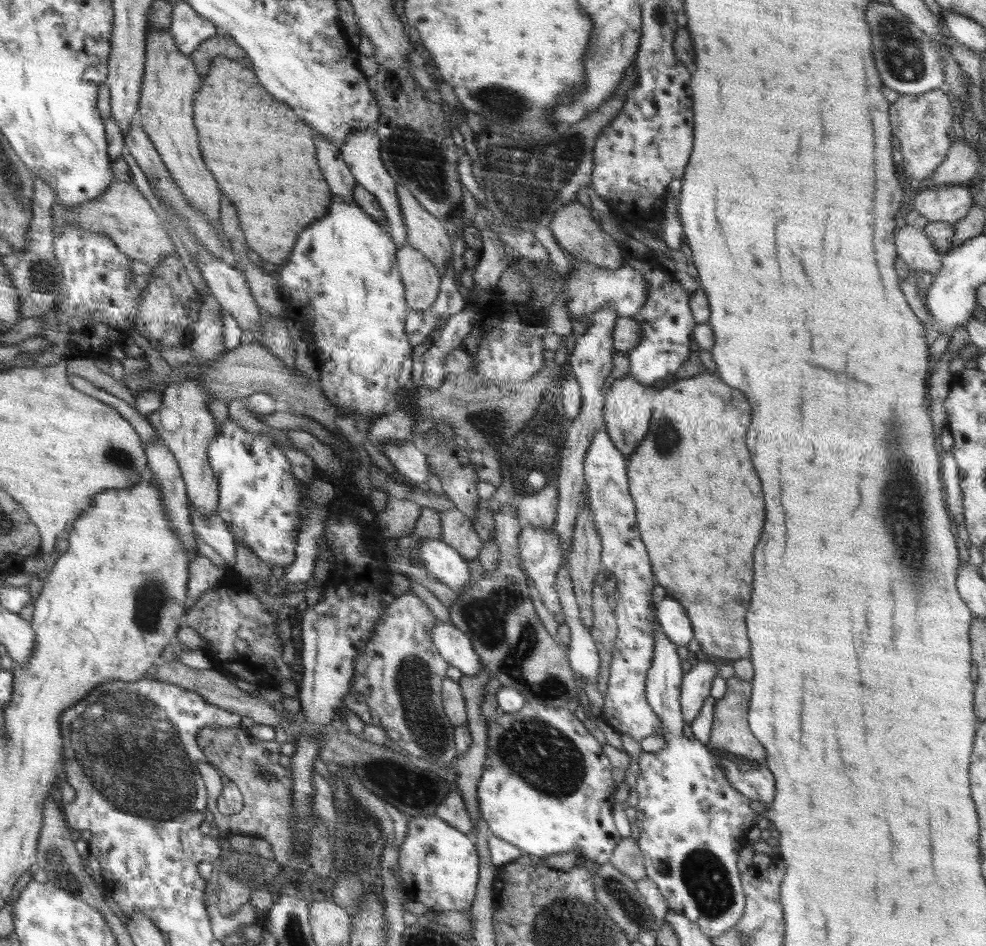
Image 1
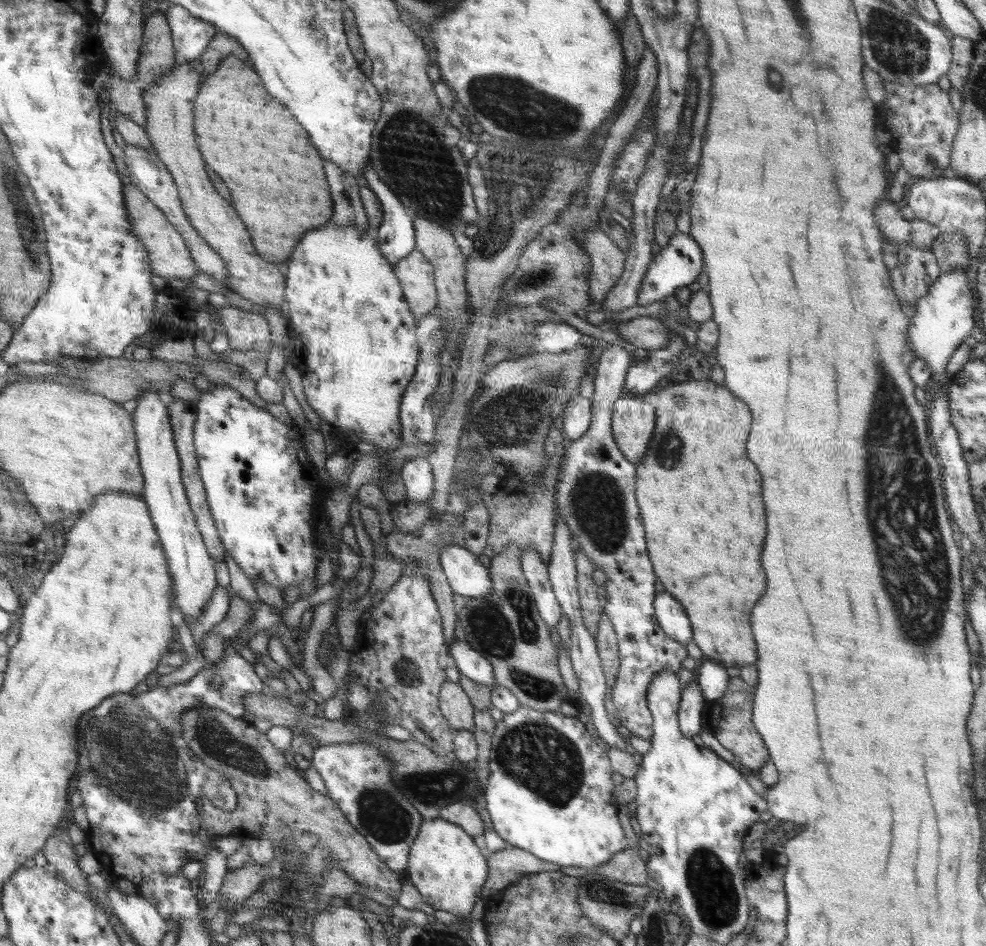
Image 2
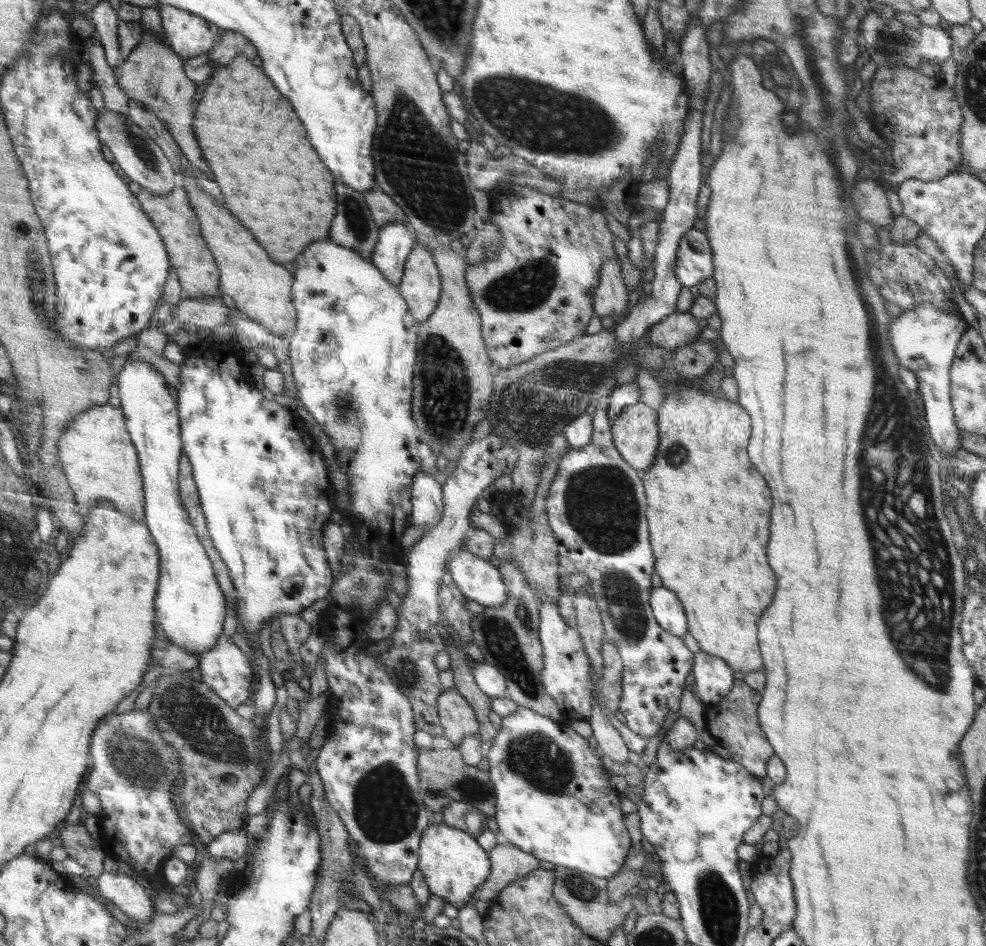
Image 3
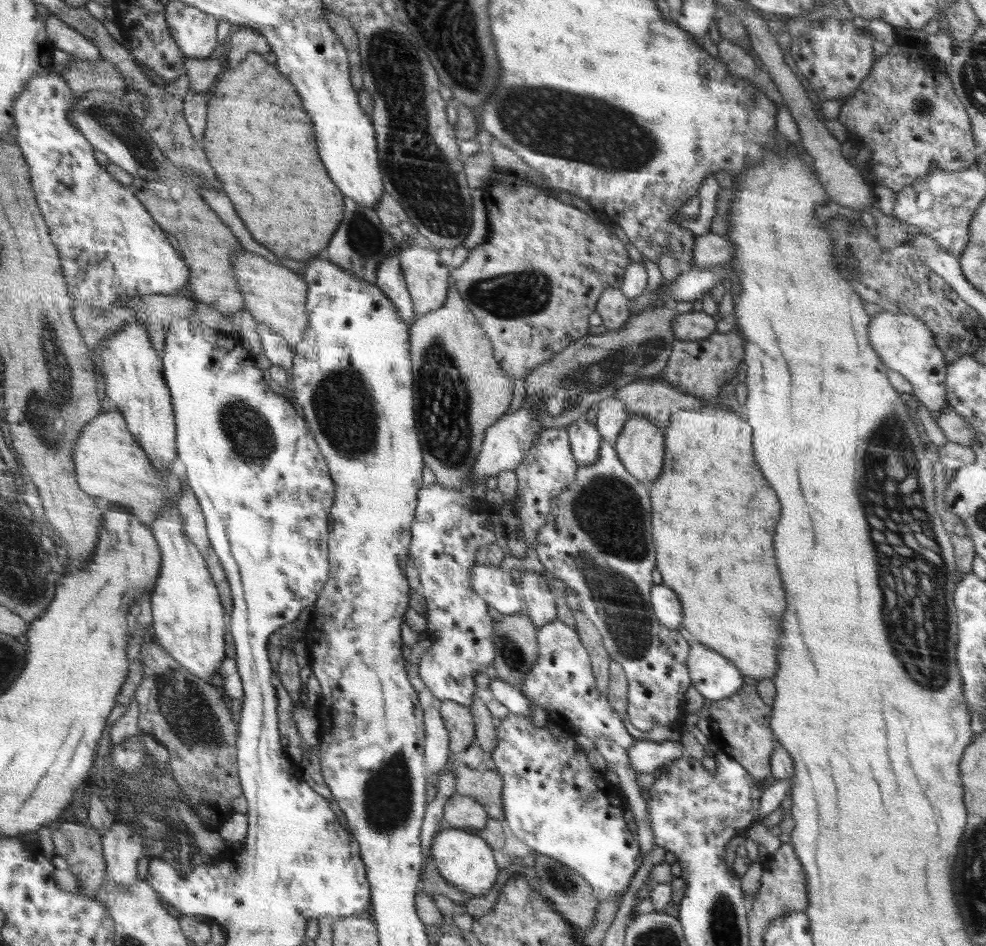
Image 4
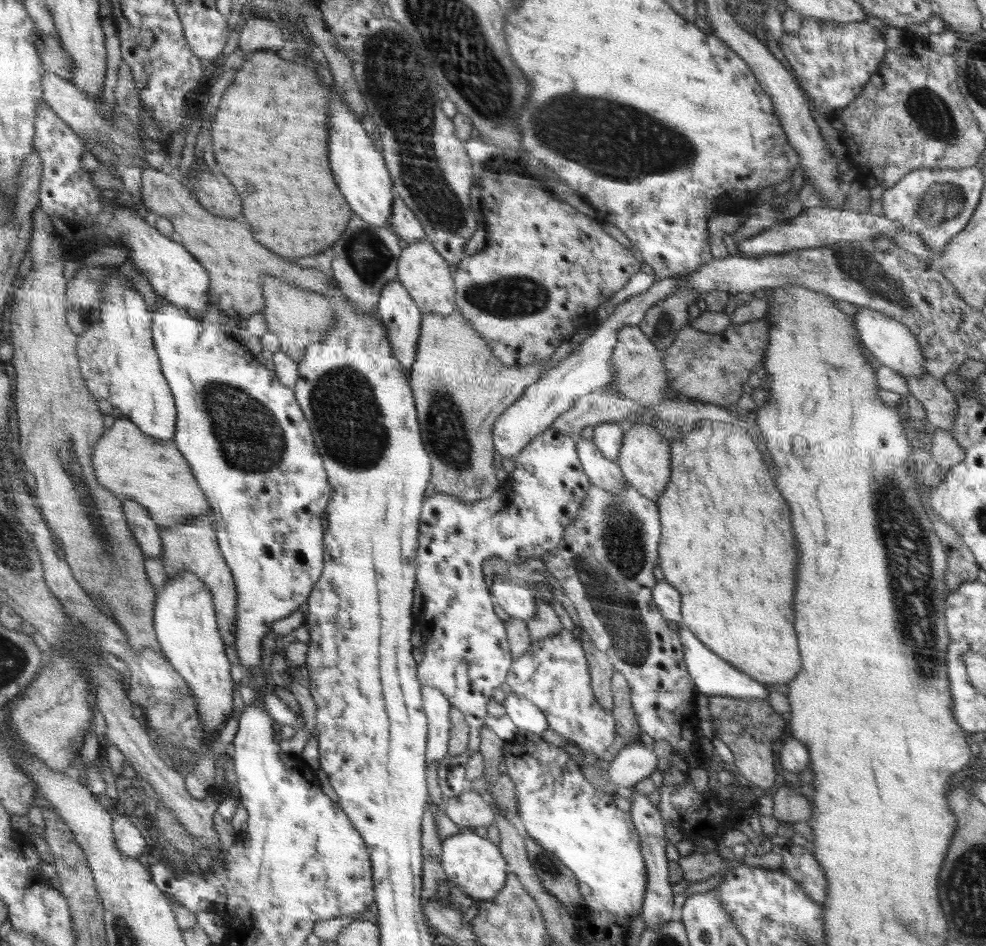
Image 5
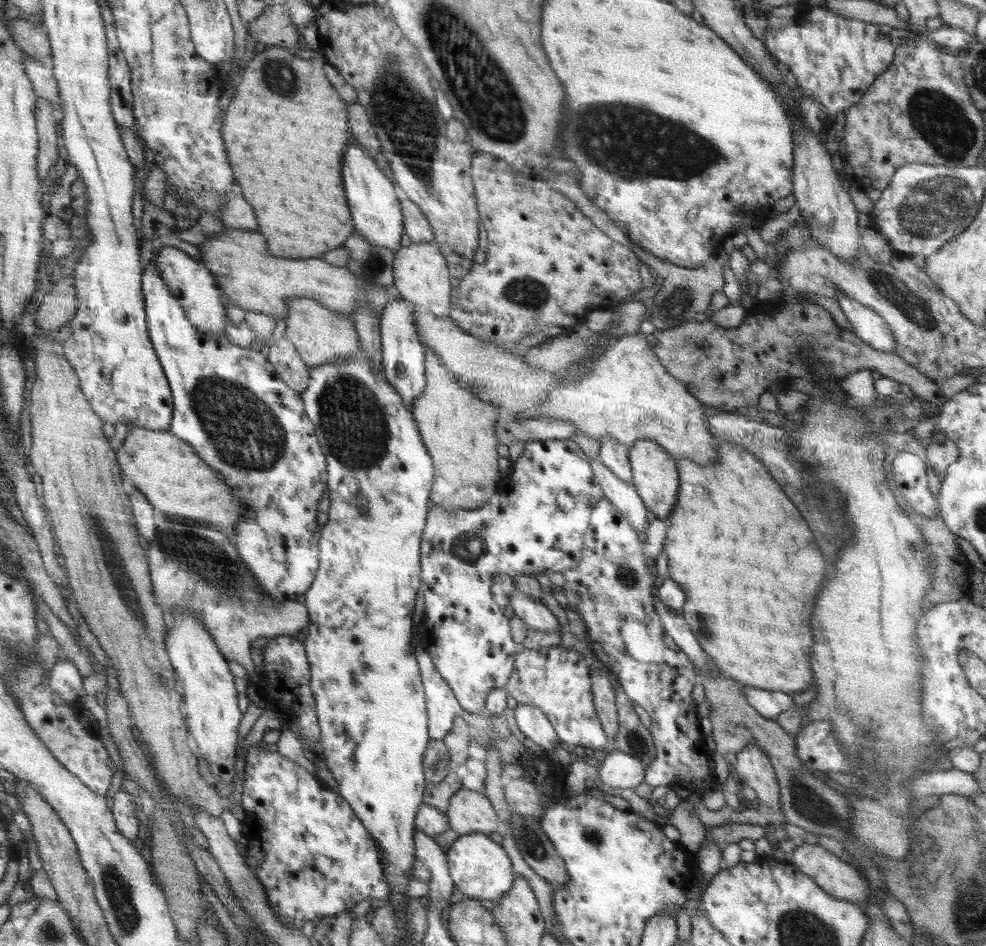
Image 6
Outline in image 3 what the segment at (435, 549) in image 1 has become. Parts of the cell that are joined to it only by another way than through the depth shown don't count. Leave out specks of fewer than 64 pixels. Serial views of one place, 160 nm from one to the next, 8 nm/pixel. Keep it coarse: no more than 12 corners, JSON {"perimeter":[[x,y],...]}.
{"perimeter":[[465,544],[446,565],[457,587],[484,607],[506,604],[500,571]]}

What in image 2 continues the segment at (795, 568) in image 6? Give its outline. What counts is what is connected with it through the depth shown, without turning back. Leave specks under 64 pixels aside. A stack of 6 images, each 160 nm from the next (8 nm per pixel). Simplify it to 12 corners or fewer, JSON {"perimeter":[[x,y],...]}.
{"perimeter":[[711,380],[623,394],[653,568],[693,641],[754,664],[762,478]]}

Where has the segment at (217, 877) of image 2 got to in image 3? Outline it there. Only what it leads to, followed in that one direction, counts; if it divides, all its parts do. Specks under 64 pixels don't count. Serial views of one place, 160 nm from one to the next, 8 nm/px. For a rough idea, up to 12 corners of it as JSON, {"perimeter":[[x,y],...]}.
{"perimeter":[[245,827],[223,832],[207,843],[211,860],[233,861],[248,854]]}

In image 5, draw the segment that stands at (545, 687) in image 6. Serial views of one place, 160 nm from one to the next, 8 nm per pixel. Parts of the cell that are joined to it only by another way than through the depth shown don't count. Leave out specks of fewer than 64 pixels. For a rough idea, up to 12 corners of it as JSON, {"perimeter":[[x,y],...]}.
{"perimeter":[[566,629],[514,658],[505,683],[552,730],[602,756],[613,713]]}

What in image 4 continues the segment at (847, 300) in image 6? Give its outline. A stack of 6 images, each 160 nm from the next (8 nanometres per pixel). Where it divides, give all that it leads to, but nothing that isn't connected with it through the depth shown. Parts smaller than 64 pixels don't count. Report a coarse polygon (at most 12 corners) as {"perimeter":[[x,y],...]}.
{"perimeter":[[882,311],[868,327],[882,362],[936,422],[947,362],[918,317]]}

